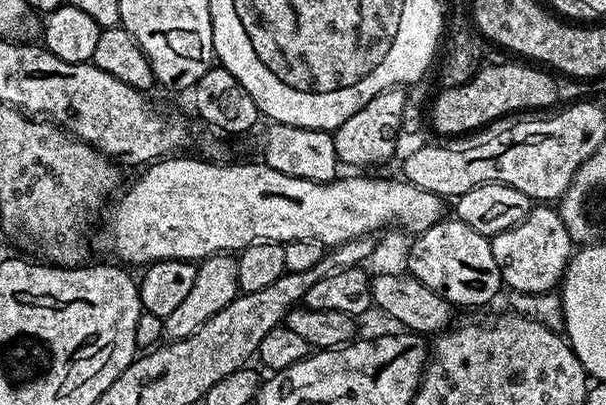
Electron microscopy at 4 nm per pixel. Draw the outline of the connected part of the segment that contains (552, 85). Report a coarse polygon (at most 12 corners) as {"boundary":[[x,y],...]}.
{"boundary":[[488,63],[429,106],[438,133],[470,133],[505,113],[546,108],[545,68]]}

